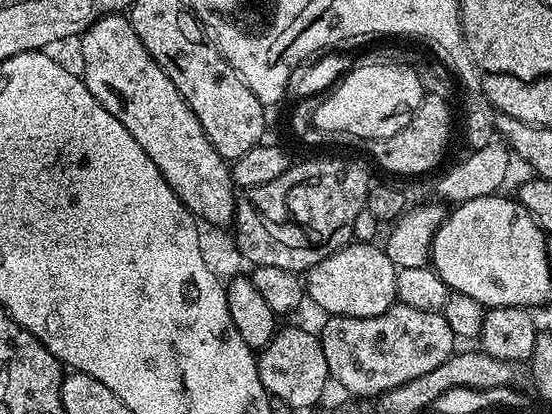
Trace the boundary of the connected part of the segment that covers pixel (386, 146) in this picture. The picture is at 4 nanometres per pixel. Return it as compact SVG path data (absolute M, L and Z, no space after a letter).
M426 93L415 115L411 115L411 123L407 123L403 131L370 140L369 153L377 160L378 167L401 177L417 177L420 173L431 172L449 149L449 136L453 133L453 113L449 110L449 103L446 98Z

